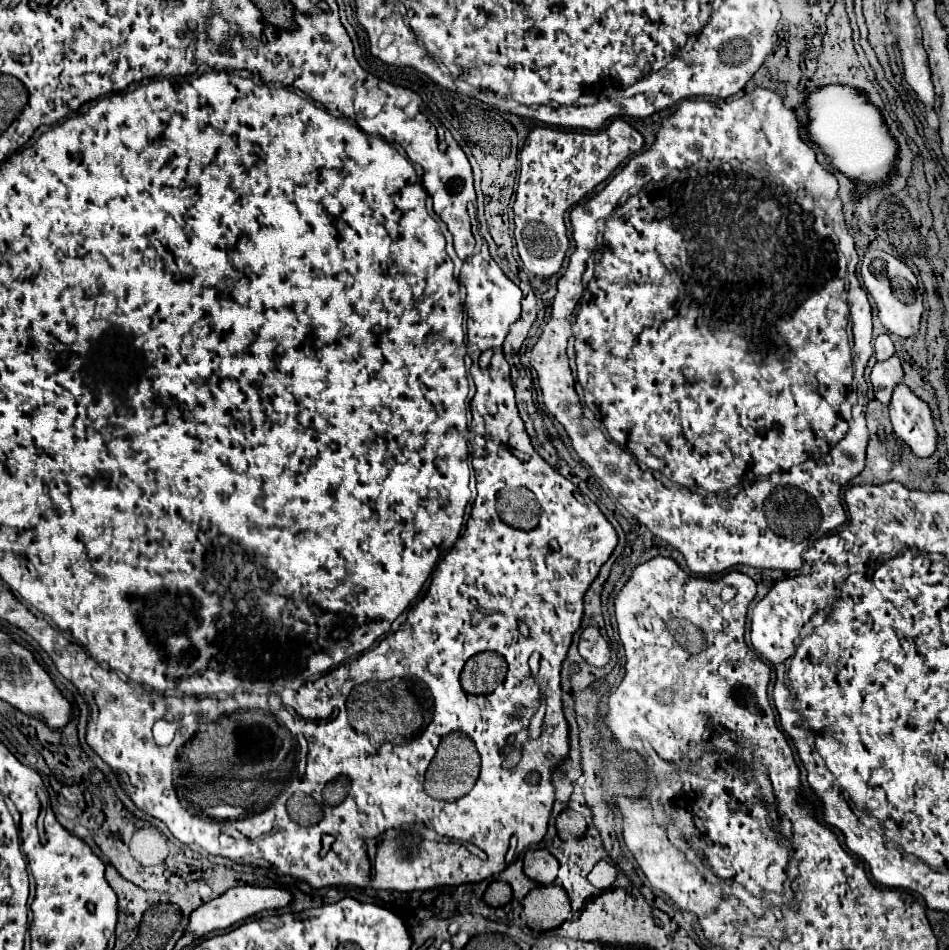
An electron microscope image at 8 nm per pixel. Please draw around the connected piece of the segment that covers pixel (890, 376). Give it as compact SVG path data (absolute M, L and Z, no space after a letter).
M894 355L888 361L876 363L874 369L872 369L870 381L872 381L872 387L874 387L874 397L878 401L882 401L884 405L888 405L890 395L892 395L896 383L902 381L902 365L900 365L900 359Z

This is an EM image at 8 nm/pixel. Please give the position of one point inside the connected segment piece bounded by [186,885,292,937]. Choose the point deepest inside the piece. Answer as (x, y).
(237, 903)

